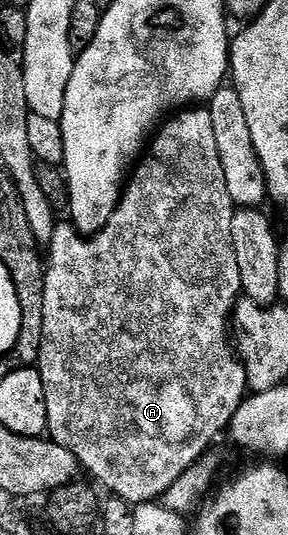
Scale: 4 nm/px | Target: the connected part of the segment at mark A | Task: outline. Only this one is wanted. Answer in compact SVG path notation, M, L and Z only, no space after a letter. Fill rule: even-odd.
M186 109L161 124L144 158L133 168L118 208L103 231L87 237L69 222L63 221L55 226L54 236L48 244L48 258L44 263L44 333L36 364L44 381L47 434L53 442L78 458L81 468L90 473L91 480L99 479L110 490L111 496L133 506L161 500L166 491L176 485L178 478L213 448L210 446L214 438L229 428L236 409L240 409L248 394L246 370L232 342L234 304L242 295L240 265L236 261L236 249L232 249L235 210L232 197L228 197L228 181L224 181L224 165L220 165L220 149L216 149L216 129L210 112L206 109Z

